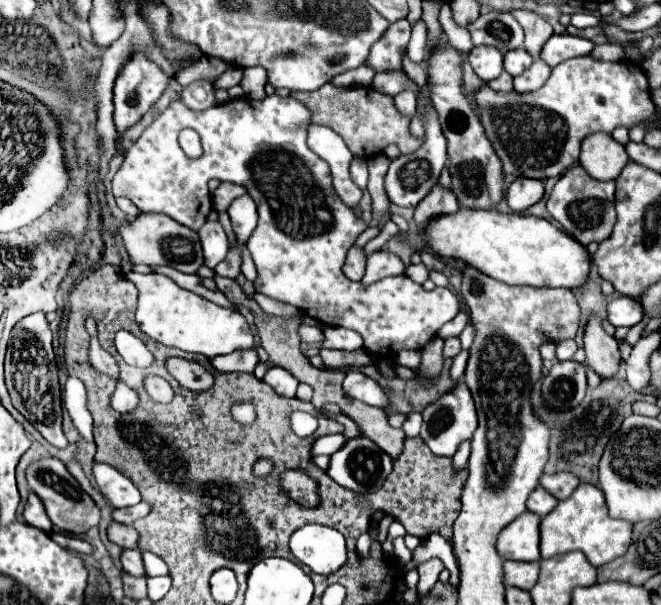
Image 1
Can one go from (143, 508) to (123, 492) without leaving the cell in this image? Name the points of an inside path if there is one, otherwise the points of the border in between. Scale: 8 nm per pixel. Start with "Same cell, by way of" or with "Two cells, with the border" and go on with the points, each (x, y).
Two cells, with the border (113, 510), (131, 507), (132, 505), (137, 505), (138, 503), (140, 503), (141, 500)

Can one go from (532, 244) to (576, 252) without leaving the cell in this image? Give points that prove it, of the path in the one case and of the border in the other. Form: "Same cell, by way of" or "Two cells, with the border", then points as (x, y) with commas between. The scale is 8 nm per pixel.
Same cell, by way of (544, 243)

